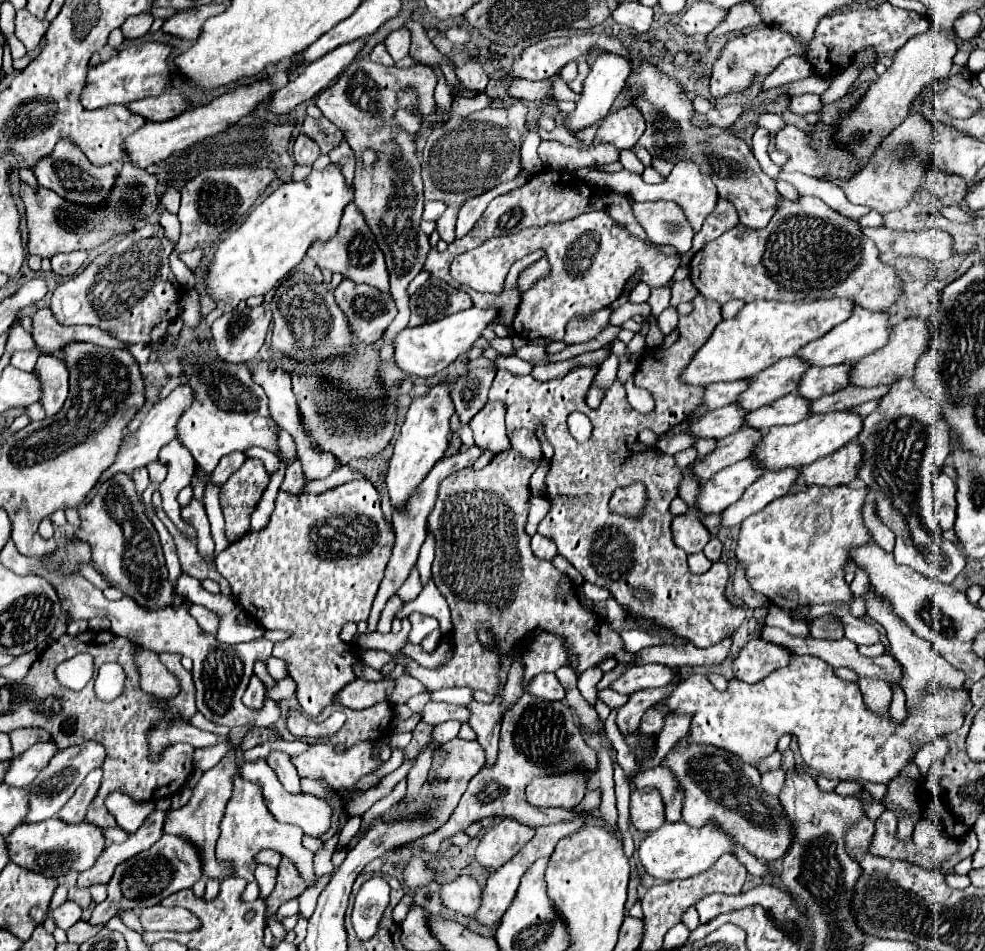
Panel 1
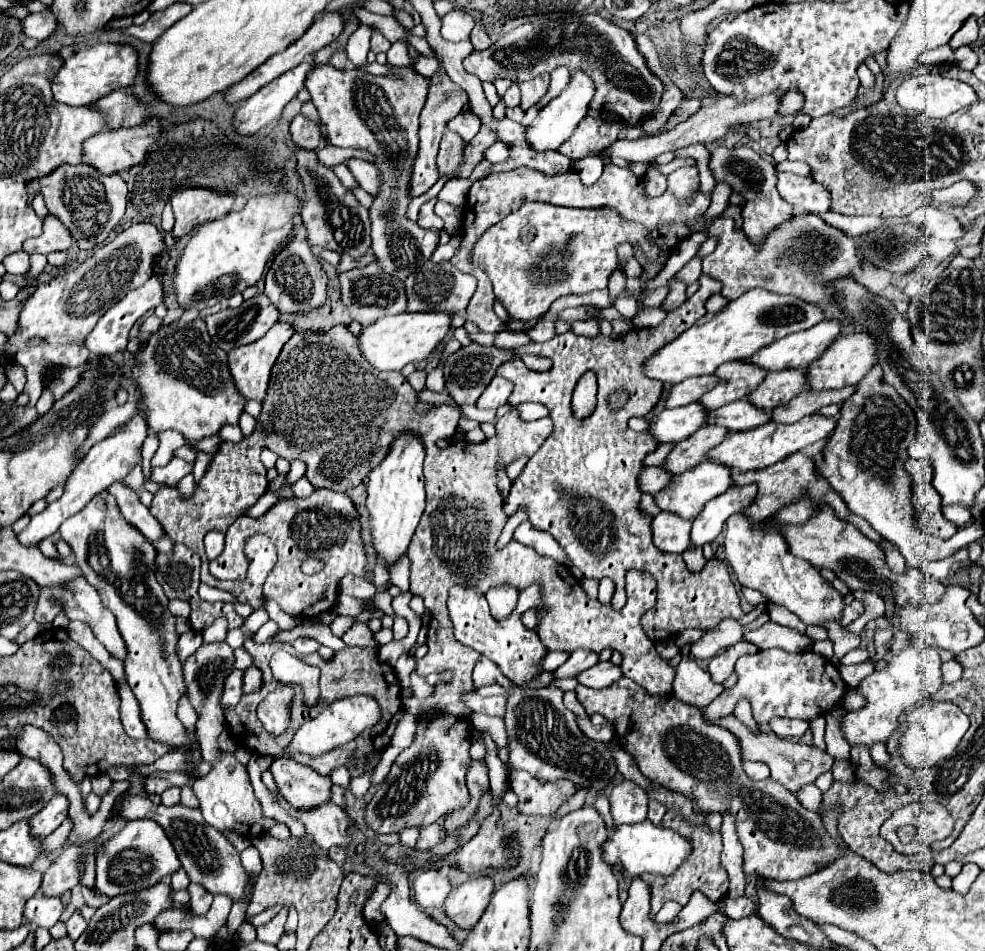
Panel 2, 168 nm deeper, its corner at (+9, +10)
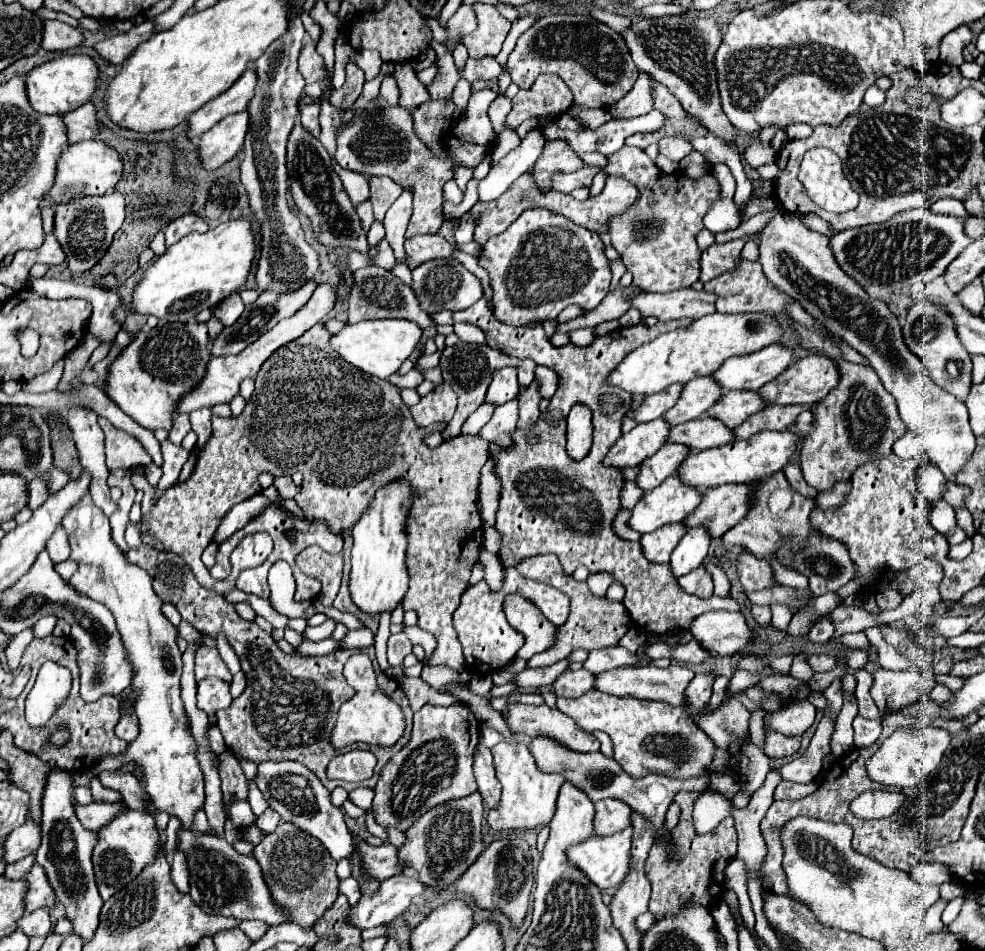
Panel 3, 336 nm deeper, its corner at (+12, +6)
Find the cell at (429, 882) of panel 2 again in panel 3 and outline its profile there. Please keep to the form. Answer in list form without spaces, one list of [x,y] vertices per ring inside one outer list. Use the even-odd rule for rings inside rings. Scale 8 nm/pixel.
[[[395,874],[381,882],[375,894],[365,894],[357,906],[349,910],[345,922],[359,930],[387,924],[403,914],[411,900],[421,894],[425,894],[425,886],[421,886],[421,882],[405,874]]]

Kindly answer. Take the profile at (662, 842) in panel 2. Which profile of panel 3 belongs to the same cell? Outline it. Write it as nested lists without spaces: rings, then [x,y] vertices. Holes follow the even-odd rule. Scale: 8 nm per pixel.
[[[625,828],[613,836],[591,836],[581,844],[569,846],[565,850],[567,854],[567,864],[581,870],[599,890],[607,890],[607,888],[617,888],[625,874],[627,874],[627,866],[629,866],[629,846],[631,846],[631,830]]]

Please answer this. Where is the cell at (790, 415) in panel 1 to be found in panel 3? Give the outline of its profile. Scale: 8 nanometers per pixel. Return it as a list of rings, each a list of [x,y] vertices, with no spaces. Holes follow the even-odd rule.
[[[697,418],[693,422],[685,422],[679,426],[673,426],[669,430],[667,442],[669,444],[683,444],[689,450],[707,450],[713,446],[723,446],[733,438],[733,432],[727,426],[721,426],[719,422],[713,422],[709,418]]]

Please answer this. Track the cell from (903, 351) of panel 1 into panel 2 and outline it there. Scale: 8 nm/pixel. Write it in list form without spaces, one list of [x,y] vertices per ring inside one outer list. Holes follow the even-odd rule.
[[[870,332],[840,336],[812,366],[806,368],[808,384],[812,390],[832,390],[848,384],[858,384],[874,366],[878,364],[876,354],[876,338]]]

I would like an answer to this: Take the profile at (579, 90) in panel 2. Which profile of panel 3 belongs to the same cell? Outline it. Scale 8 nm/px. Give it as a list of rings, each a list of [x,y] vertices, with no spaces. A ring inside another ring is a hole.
[[[533,130],[527,134],[527,138],[521,140],[521,144],[511,150],[505,158],[491,164],[489,174],[479,182],[477,192],[481,202],[491,202],[499,198],[521,174],[529,172],[533,168],[533,160],[537,160],[537,154],[541,154],[541,146],[545,146],[545,136],[541,130]]]

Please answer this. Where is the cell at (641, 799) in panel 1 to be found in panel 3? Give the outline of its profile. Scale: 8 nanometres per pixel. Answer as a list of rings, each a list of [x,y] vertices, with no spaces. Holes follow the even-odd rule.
[[[601,800],[595,802],[595,818],[593,818],[593,832],[597,836],[609,836],[615,832],[621,832],[629,826],[631,810],[625,806],[625,802],[617,800]]]

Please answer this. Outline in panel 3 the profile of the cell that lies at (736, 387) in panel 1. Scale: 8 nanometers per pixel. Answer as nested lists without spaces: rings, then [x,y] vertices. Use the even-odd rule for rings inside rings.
[[[673,384],[657,394],[645,396],[641,406],[635,408],[633,420],[637,424],[643,424],[643,422],[651,422],[655,418],[661,418],[665,414],[665,410],[669,410],[669,406],[673,406],[673,402],[677,402],[677,394],[681,394],[681,386],[683,384]]]

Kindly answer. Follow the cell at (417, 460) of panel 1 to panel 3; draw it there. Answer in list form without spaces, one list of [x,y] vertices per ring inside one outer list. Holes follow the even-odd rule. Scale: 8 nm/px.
[[[389,482],[377,490],[375,500],[369,510],[353,528],[353,550],[351,550],[351,576],[349,592],[353,604],[369,616],[381,616],[383,612],[393,612],[403,600],[409,578],[405,570],[405,518],[411,502],[411,486],[407,482]]]

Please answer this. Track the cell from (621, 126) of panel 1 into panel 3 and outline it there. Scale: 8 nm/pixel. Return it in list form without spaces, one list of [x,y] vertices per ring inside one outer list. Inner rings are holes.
[[[555,140],[545,144],[541,156],[533,164],[531,176],[535,186],[545,194],[553,188],[553,174],[557,172],[569,174],[573,170],[579,170],[581,166],[583,166],[581,158],[569,148],[569,144],[563,140]]]

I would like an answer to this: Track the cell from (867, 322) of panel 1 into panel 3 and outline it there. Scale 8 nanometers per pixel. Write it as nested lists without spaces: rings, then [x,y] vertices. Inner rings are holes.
[[[771,344],[759,352],[725,360],[711,376],[723,390],[757,390],[793,362],[795,356],[791,348]]]

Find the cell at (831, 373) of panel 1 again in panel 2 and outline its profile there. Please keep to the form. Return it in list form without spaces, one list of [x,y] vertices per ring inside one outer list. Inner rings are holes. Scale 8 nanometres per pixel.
[[[788,368],[770,372],[766,380],[756,388],[748,400],[762,410],[774,410],[782,404],[788,404],[794,396],[808,390],[808,378],[804,368]]]

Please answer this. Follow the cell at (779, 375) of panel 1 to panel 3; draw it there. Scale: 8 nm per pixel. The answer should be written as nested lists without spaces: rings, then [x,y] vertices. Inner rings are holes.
[[[695,378],[693,382],[687,382],[683,386],[683,392],[681,392],[677,404],[663,414],[663,420],[669,426],[677,426],[677,424],[695,420],[695,418],[703,416],[705,410],[709,406],[713,406],[713,402],[717,402],[719,396],[721,396],[721,390],[717,390],[717,386],[713,386],[711,378]]]

